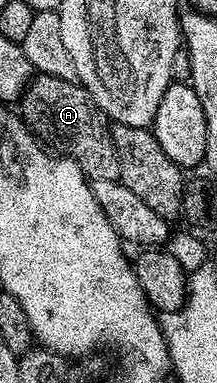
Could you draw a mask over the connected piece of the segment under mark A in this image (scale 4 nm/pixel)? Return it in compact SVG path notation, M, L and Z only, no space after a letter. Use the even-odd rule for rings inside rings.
M36 74L23 92L22 107L21 118L36 139L47 141L47 138L51 138L63 150L60 152L64 156L75 160L75 164L87 174L88 180L118 180L119 162L109 120L82 85L70 83L61 77Z

